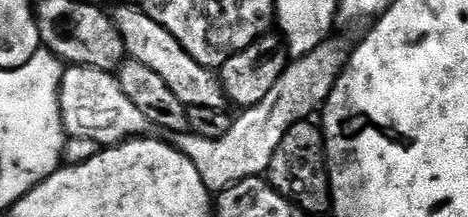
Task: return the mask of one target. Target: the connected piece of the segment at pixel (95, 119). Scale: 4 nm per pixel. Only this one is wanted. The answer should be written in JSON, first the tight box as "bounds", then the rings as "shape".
{"bounds":[60,65,150,148],"shape":[[[69,65],[64,71],[60,81],[60,111],[64,121],[65,131],[76,138],[83,134],[93,134],[101,143],[101,147],[107,148],[130,138],[138,138],[147,135],[150,130],[148,117],[122,92],[122,84],[118,84],[115,73],[111,70],[100,70],[97,66],[73,66]]]}

